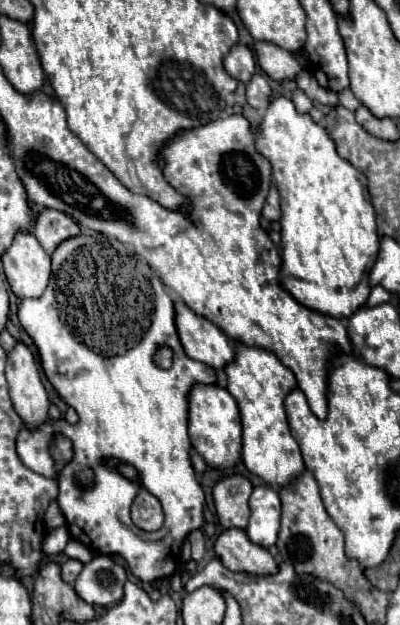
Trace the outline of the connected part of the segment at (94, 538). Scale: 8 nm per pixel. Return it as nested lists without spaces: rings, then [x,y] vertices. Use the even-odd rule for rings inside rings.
[[[79,234],[79,236],[73,236],[73,238],[67,238],[63,240],[53,256],[51,256],[51,262],[53,262],[53,274],[49,278],[49,286],[47,290],[43,292],[43,296],[39,298],[25,298],[21,300],[19,304],[19,310],[17,310],[17,316],[21,320],[21,326],[25,328],[25,332],[33,338],[35,346],[39,348],[39,356],[41,356],[41,364],[43,364],[43,370],[49,378],[49,382],[53,382],[55,390],[59,392],[59,396],[71,406],[75,408],[75,412],[79,414],[79,422],[75,426],[71,426],[67,420],[55,420],[55,422],[43,422],[41,426],[37,428],[27,428],[23,426],[19,436],[17,436],[17,454],[19,458],[23,460],[23,464],[27,468],[31,468],[33,472],[41,472],[43,476],[47,478],[57,478],[57,484],[59,484],[59,496],[57,496],[57,502],[61,506],[61,510],[65,510],[65,518],[67,518],[67,524],[69,524],[69,534],[79,540],[81,544],[93,548],[95,552],[99,554],[117,554],[121,558],[125,558],[125,562],[129,564],[129,570],[141,578],[143,582],[155,582],[159,578],[167,578],[171,576],[177,566],[179,566],[179,560],[181,560],[181,544],[183,540],[187,538],[187,534],[195,528],[201,528],[203,526],[203,502],[205,502],[205,496],[203,496],[203,488],[199,486],[197,478],[195,478],[195,470],[191,466],[191,460],[189,460],[189,450],[191,450],[191,442],[189,442],[188,435],[188,395],[193,384],[197,382],[215,382],[215,370],[203,362],[197,362],[197,360],[191,360],[185,352],[183,352],[183,346],[177,338],[177,330],[175,330],[175,308],[173,308],[173,300],[171,296],[167,294],[167,290],[163,288],[163,282],[157,278],[157,274],[149,268],[147,262],[139,260],[137,256],[131,256],[129,250],[115,238],[107,238],[103,234],[99,236],[85,236],[85,234]],[[159,348],[171,348],[173,350],[173,364],[169,370],[163,370],[155,364],[153,360],[153,354],[159,350]],[[55,432],[61,432],[65,434],[67,438],[71,438],[73,442],[73,450],[75,450],[75,458],[59,472],[55,474],[55,468],[53,468],[53,458],[45,452],[45,446],[49,446],[51,438]],[[103,458],[119,458],[121,462],[129,462],[137,468],[139,476],[141,476],[141,484],[149,490],[149,492],[155,492],[157,500],[161,502],[163,506],[163,512],[165,512],[165,524],[159,532],[145,532],[145,530],[139,530],[131,520],[129,520],[129,508],[133,504],[133,498],[137,496],[139,492],[139,486],[127,478],[123,478],[117,470],[111,470],[103,464]]]

